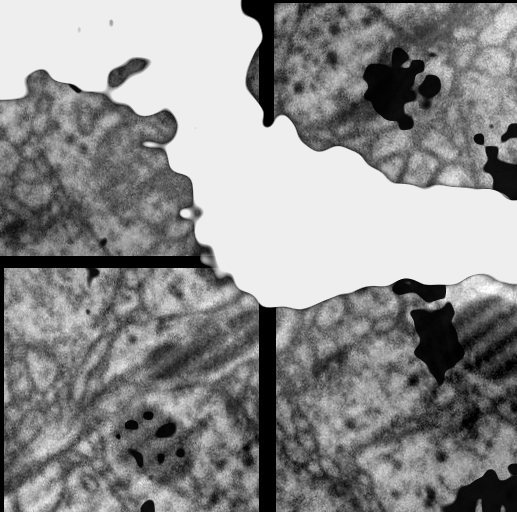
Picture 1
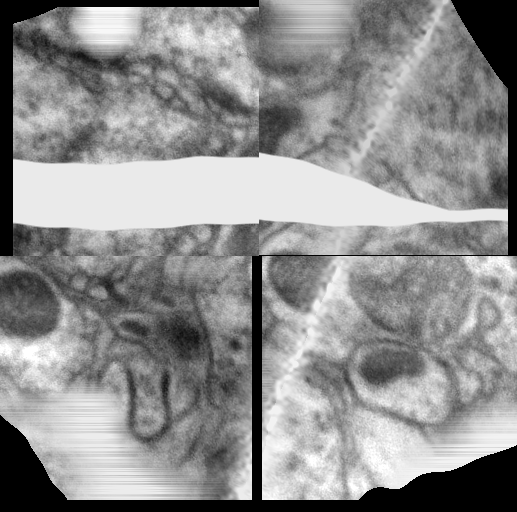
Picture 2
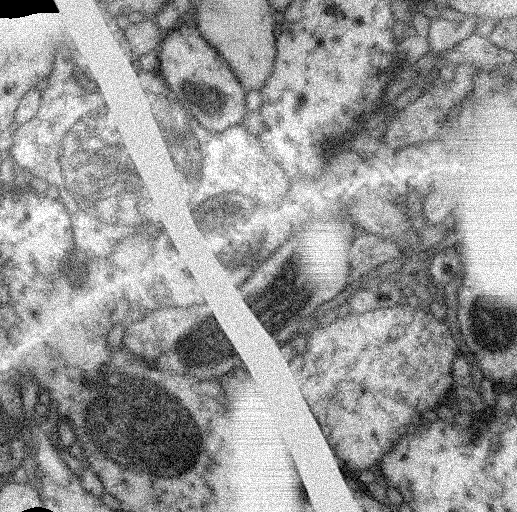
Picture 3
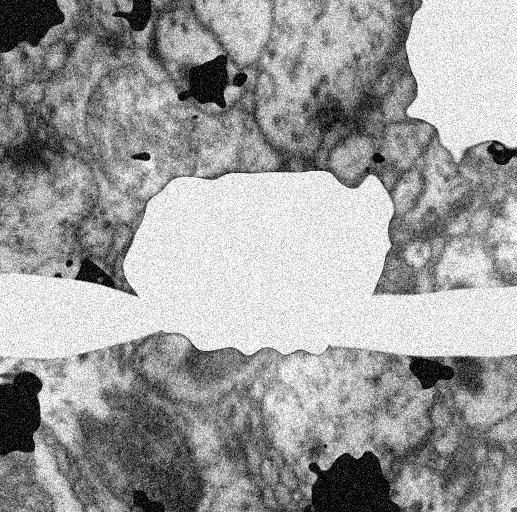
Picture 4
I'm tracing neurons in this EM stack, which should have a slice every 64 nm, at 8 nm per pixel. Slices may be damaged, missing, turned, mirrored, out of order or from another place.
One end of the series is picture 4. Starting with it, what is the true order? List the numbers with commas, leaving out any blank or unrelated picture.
4, 3, 2, 1

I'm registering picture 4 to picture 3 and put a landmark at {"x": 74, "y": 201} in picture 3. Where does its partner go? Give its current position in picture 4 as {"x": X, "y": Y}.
{"x": 101, "y": 171}

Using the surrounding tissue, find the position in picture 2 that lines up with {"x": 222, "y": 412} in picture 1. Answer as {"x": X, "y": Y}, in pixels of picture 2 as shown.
{"x": 242, "y": 96}

